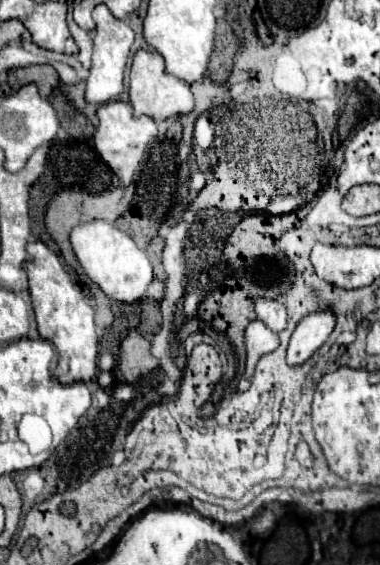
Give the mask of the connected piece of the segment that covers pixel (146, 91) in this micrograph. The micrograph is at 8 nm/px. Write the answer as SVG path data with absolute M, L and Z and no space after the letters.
M139 49L131 63L129 101L137 115L147 115L155 121L187 115L193 111L193 93L189 91L189 85L183 79L165 73L163 57L157 51L145 51L145 49Z

